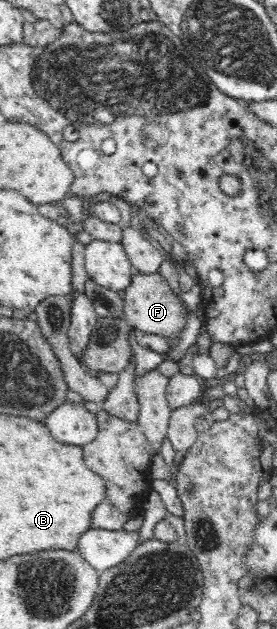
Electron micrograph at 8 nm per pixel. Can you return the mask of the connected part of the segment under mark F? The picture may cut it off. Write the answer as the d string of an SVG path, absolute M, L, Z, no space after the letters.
M136 274L132 278L132 286L125 293L125 321L134 330L156 334L164 338L174 338L182 334L187 325L188 308L162 274Z

